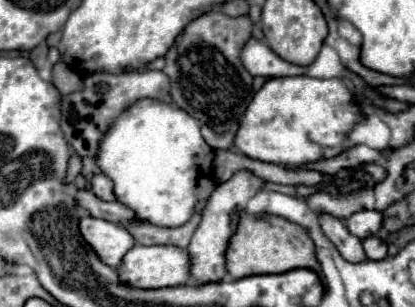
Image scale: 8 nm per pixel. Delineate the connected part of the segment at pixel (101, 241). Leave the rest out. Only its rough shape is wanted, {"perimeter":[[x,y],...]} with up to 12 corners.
{"perimeter":[[83,217],[79,231],[109,267],[135,243],[125,227]]}

